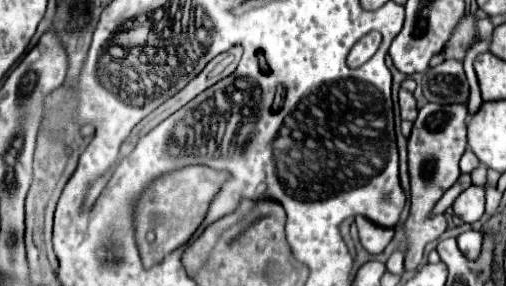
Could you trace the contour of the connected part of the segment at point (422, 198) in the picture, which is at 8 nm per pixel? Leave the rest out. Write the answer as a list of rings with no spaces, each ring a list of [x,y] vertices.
[[[425,104],[419,110],[419,116],[413,124],[413,134],[409,138],[411,208],[405,220],[405,232],[409,238],[409,250],[405,254],[405,270],[413,270],[419,266],[423,258],[423,248],[427,244],[425,238],[439,238],[447,228],[443,216],[429,218],[429,212],[435,206],[435,202],[445,194],[445,190],[451,188],[461,174],[459,160],[467,148],[465,118],[467,118],[465,104],[447,104],[439,108],[431,108],[431,104]]]

